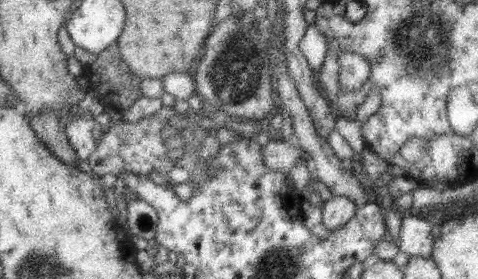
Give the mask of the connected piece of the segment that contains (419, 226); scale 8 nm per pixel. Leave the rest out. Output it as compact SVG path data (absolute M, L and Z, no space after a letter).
M411 214L407 217L402 217L402 224L400 226L400 242L399 250L401 252L406 252L410 257L416 256L419 254L420 256L431 256L431 250L436 238L436 221L422 220L418 218L415 214Z

